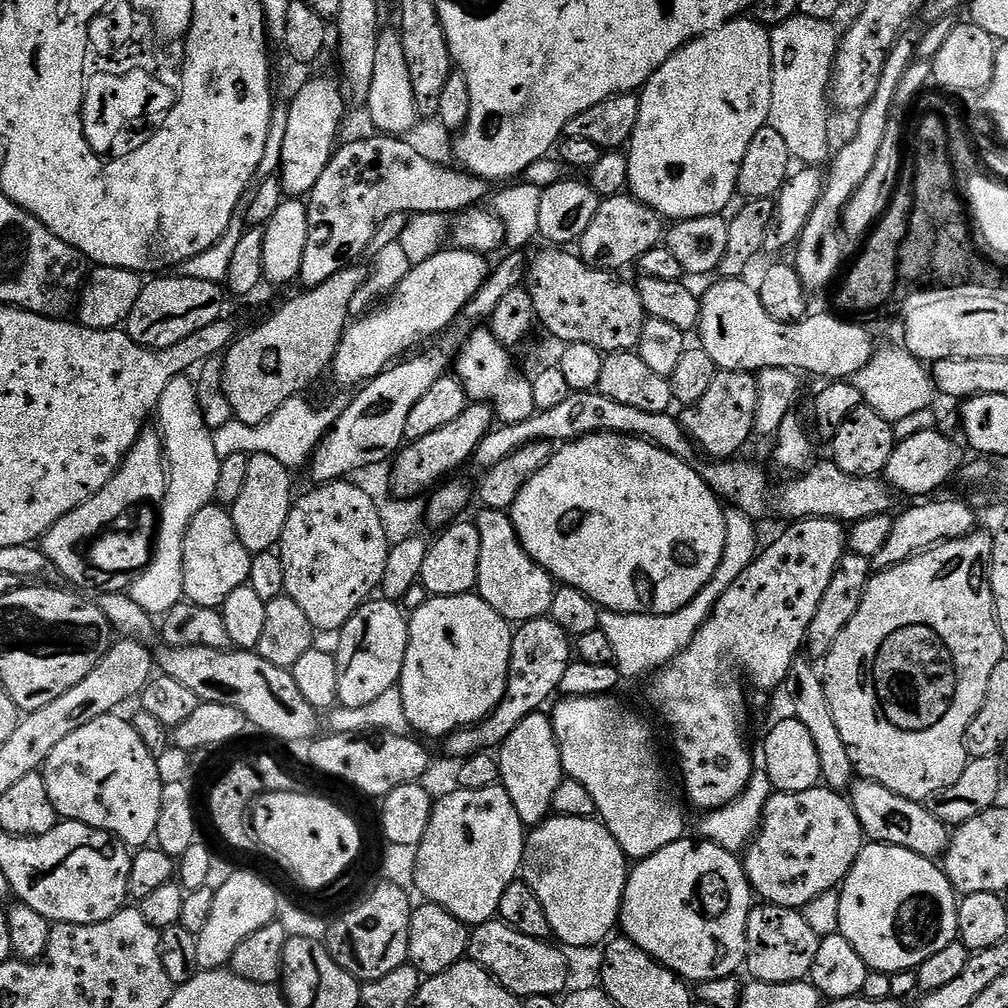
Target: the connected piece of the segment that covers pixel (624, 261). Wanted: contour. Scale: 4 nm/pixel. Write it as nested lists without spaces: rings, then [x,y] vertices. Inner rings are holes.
[[[631,194],[601,199],[590,226],[580,235],[578,255],[591,268],[624,270],[627,264],[635,265],[646,250],[657,247],[666,232],[665,221],[650,206]]]

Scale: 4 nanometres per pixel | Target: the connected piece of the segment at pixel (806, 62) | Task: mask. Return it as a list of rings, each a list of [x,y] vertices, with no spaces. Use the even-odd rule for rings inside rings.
[[[797,14],[782,26],[771,29],[772,38],[772,93],[770,94],[770,114],[768,124],[782,134],[788,147],[789,157],[796,156],[804,166],[820,166],[829,159],[830,145],[827,126],[830,115],[830,85],[832,83],[832,66],[836,62],[838,47],[838,28],[830,20],[819,20]]]

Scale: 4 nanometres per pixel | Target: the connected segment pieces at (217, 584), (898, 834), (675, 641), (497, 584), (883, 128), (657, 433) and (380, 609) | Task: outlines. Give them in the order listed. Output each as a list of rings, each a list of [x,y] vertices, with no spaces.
[[[213,502],[207,504],[190,522],[186,530],[186,542],[182,550],[184,559],[184,600],[190,604],[220,608],[234,594],[245,587],[250,574],[253,553],[242,546],[238,530],[234,530],[232,513],[227,507]]]
[[[863,778],[853,779],[850,785],[850,799],[854,814],[858,814],[858,822],[869,841],[902,846],[906,850],[914,850],[914,854],[929,858],[940,858],[947,852],[949,825],[934,818],[932,811],[921,801],[902,798],[902,794],[894,794],[894,790],[886,790],[886,786]]]
[[[739,510],[729,511],[724,521],[726,522],[726,546],[722,550],[718,570],[714,570],[710,582],[706,582],[706,586],[702,586],[702,590],[698,590],[698,594],[694,594],[694,598],[690,598],[690,602],[683,604],[674,614],[655,616],[652,612],[646,614],[626,614],[607,610],[600,612],[599,628],[614,646],[614,663],[621,677],[644,675],[647,677],[656,669],[669,664],[682,650],[686,650],[694,634],[698,634],[700,627],[712,615],[718,598],[722,598],[722,594],[726,594],[726,590],[734,586],[738,574],[742,574],[742,570],[749,568],[752,561],[756,559],[758,555],[757,521]]]
[[[481,507],[474,517],[478,538],[482,542],[482,554],[478,554],[478,578],[475,591],[501,616],[502,619],[519,626],[539,616],[548,616],[557,585],[552,575],[522,546],[514,530],[514,522],[507,511]]]
[[[901,34],[896,39],[895,46],[889,50],[886,66],[882,70],[882,78],[878,78],[878,90],[874,90],[874,98],[865,105],[859,115],[860,126],[857,136],[849,144],[842,144],[835,155],[831,157],[832,169],[827,169],[824,193],[820,196],[820,201],[814,206],[814,214],[810,214],[800,239],[794,245],[794,253],[796,252],[794,267],[797,274],[802,278],[805,289],[813,290],[812,288],[826,287],[832,279],[834,279],[833,281],[837,279],[838,273],[841,271],[840,259],[844,256],[844,244],[840,241],[840,238],[842,239],[840,227],[844,208],[851,202],[852,195],[858,190],[859,184],[874,168],[883,138],[890,132],[888,119],[892,116],[892,104],[897,103],[896,95],[898,94],[899,82],[902,81],[902,76],[906,74],[907,68],[917,59],[916,47],[920,42],[920,36],[908,35]]]
[[[599,390],[590,392],[571,392],[566,402],[554,406],[554,410],[535,412],[526,422],[500,424],[493,427],[491,432],[482,438],[474,457],[474,463],[480,470],[487,470],[498,466],[502,458],[510,458],[522,446],[533,444],[536,440],[549,442],[567,442],[581,440],[584,436],[592,436],[595,432],[616,432],[619,436],[638,436],[642,440],[649,440],[654,446],[666,450],[681,460],[695,461],[698,449],[687,432],[680,425],[679,419],[671,411],[647,412],[637,410],[635,406],[625,406],[622,402],[614,402],[614,398],[606,398]]]
[[[387,598],[369,599],[359,608],[338,633],[334,655],[338,666],[338,701],[343,707],[366,706],[375,702],[386,690],[397,687],[400,683],[402,666],[406,662],[406,646],[408,645],[408,621],[404,608],[399,603]]]

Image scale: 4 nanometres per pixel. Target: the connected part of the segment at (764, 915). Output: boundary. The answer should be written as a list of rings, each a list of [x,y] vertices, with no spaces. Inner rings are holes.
[[[761,903],[753,907],[746,922],[746,942],[748,943],[747,975],[753,980],[789,984],[808,980],[814,966],[814,954],[822,937],[814,934],[810,922],[803,911],[783,908],[777,904]]]

